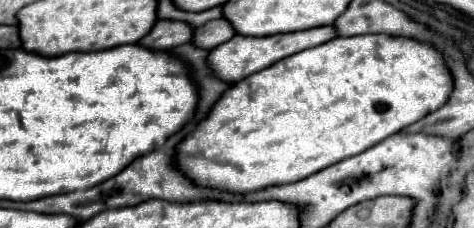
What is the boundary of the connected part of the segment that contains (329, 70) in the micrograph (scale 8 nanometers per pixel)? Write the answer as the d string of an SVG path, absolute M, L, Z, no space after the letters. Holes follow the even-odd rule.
M389 35L335 37L319 47L299 51L233 83L229 91L225 89L211 107L207 119L197 123L195 129L175 147L173 163L195 185L223 189L237 195L295 183L331 163L339 163L367 147L373 147L389 135L399 133L403 127L419 121L423 115L439 109L451 93L451 83L453 79L443 55L439 55L439 51L429 43ZM285 109L289 109L289 123L285 127L273 127L283 117Z

